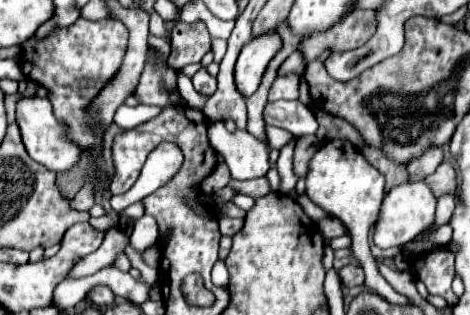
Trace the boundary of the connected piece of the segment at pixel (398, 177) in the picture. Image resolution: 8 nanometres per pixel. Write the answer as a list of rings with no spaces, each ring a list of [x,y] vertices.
[[[383,154],[379,156],[377,170],[385,176],[385,192],[393,190],[395,186],[399,186],[407,180],[407,170],[403,166],[397,166],[395,162],[389,162],[389,158],[385,158]]]

